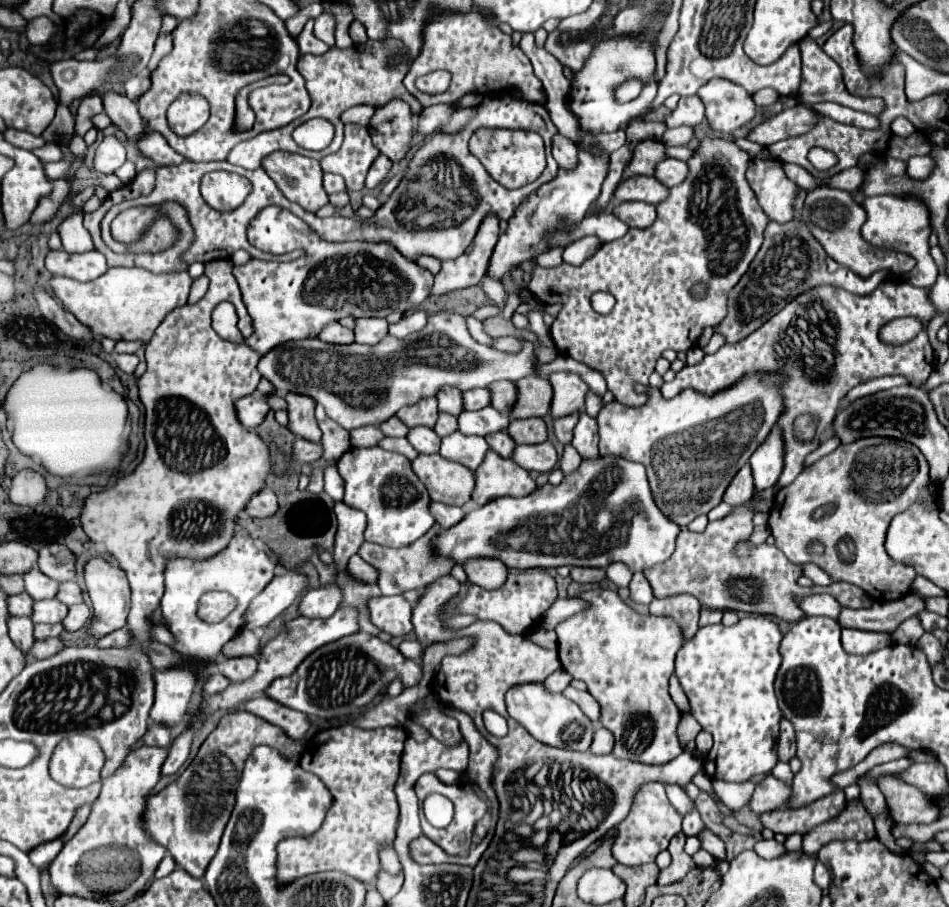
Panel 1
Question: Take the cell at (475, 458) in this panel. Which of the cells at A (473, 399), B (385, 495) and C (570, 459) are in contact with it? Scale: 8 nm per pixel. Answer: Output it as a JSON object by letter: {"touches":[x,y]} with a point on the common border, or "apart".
{"A":"apart","B":"apart","C":"apart"}

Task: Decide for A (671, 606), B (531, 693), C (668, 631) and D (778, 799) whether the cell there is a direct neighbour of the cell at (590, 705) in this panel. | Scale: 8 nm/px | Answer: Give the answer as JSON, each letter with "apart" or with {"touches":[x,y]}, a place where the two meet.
{"A":"apart","B":{"touches":[578,706]},"C":{"touches":[596,700]},"D":"apart"}

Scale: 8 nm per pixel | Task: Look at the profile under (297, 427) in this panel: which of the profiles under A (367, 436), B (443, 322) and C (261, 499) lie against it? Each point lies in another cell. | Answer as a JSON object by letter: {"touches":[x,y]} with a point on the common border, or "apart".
{"A":"apart","B":{"touches":[301,393]},"C":"apart"}

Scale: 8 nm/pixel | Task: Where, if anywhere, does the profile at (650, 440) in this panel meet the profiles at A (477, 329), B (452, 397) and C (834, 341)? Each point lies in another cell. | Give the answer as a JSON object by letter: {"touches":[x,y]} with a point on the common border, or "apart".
{"A":"apart","B":"apart","C":{"touches":[733,383]}}

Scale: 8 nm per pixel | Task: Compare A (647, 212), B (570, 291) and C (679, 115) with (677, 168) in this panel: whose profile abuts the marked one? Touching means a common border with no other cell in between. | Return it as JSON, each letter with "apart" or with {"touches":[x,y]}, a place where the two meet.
{"A":"apart","B":{"touches":[685,178]},"C":"apart"}

